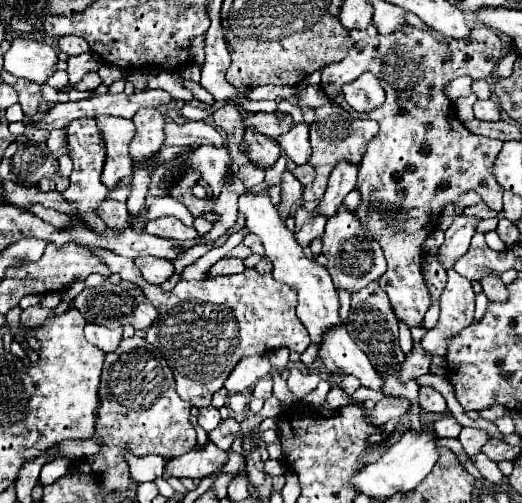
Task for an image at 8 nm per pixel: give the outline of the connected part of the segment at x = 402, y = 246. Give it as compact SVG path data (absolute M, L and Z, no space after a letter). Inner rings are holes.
M406 25L406 31L398 31L398 35L376 35L354 43L344 61L322 69L320 85L324 93L352 117L360 117L360 113L342 97L344 83L352 83L362 73L370 71L380 79L386 91L384 105L366 115L378 121L380 135L370 143L358 165L356 189L362 201L354 215L384 249L388 269L378 283L388 293L396 317L408 327L420 327L432 303L422 275L422 245L438 227L442 209L448 203L458 203L460 195L466 191L476 191L490 209L502 211L504 189L494 177L494 159L504 141L472 135L458 121L452 101L444 95L444 85L456 77L468 75L473 80L486 79L500 57L502 43L488 27L474 29L470 39L448 39L448 43L438 43L430 33ZM450 51L454 53L452 61L444 63Z

